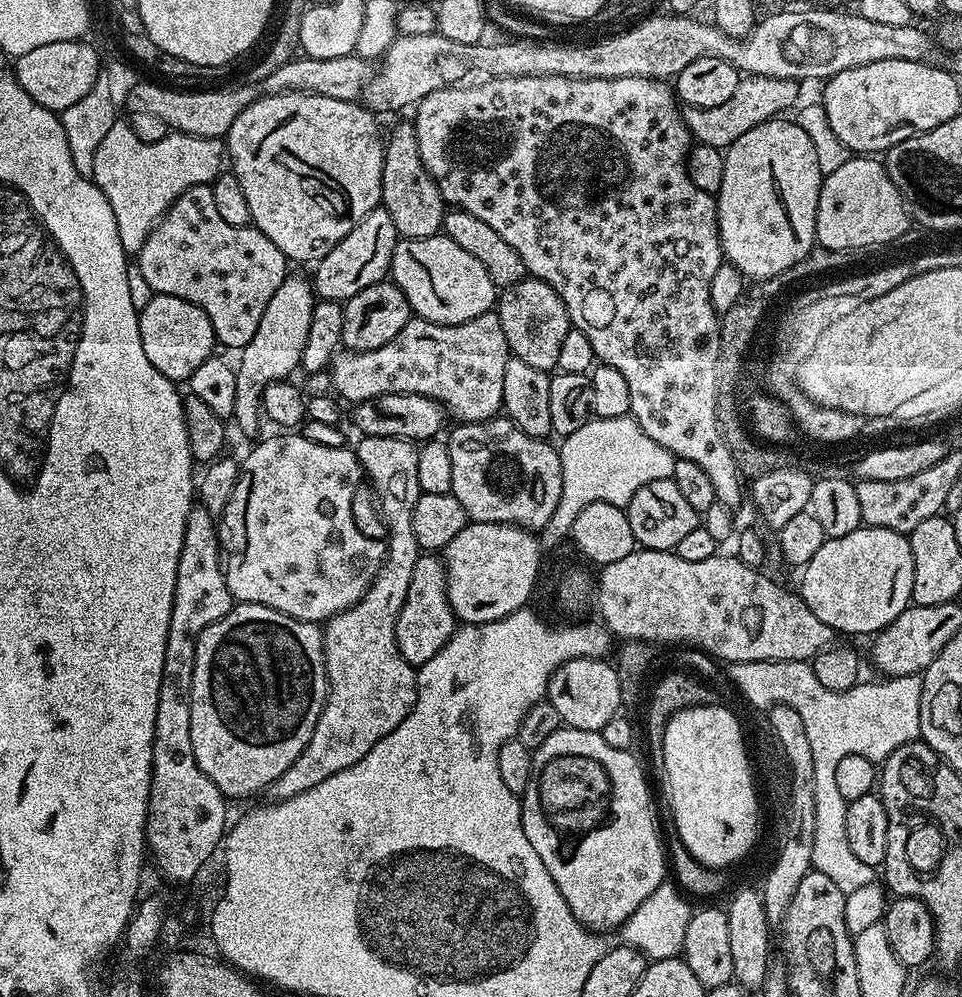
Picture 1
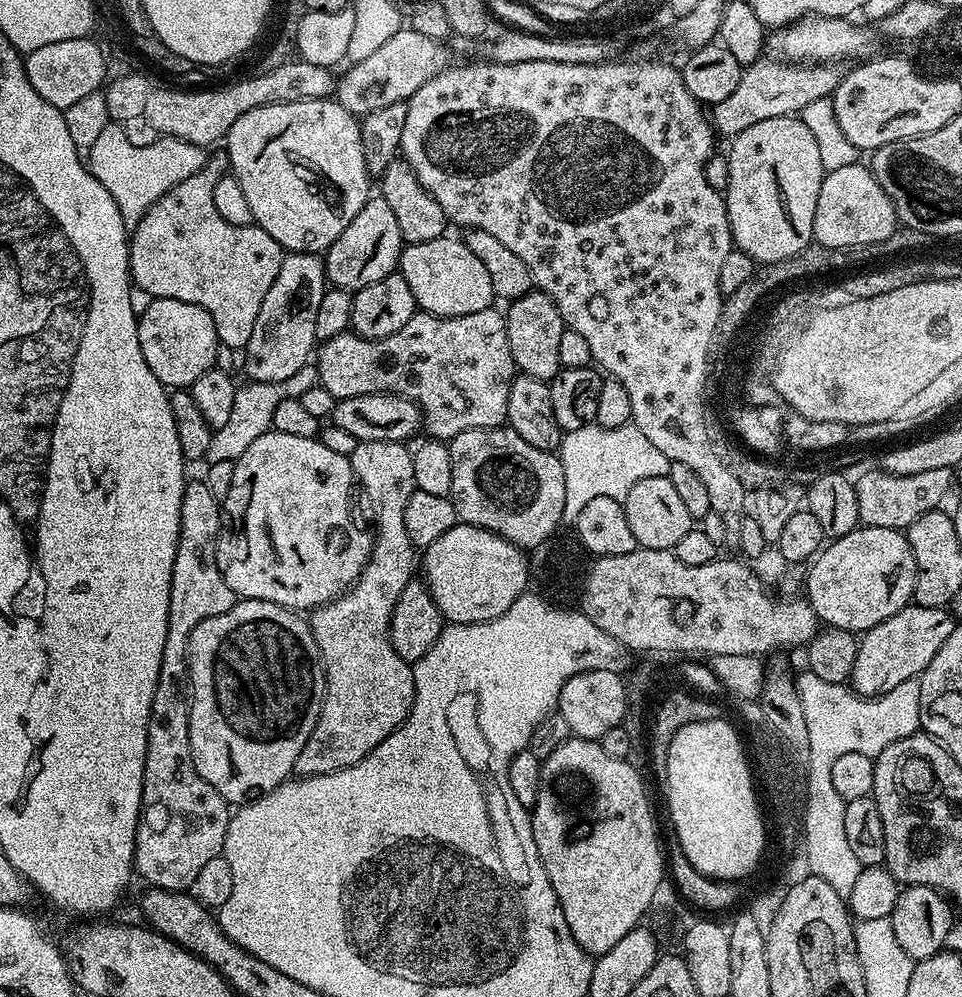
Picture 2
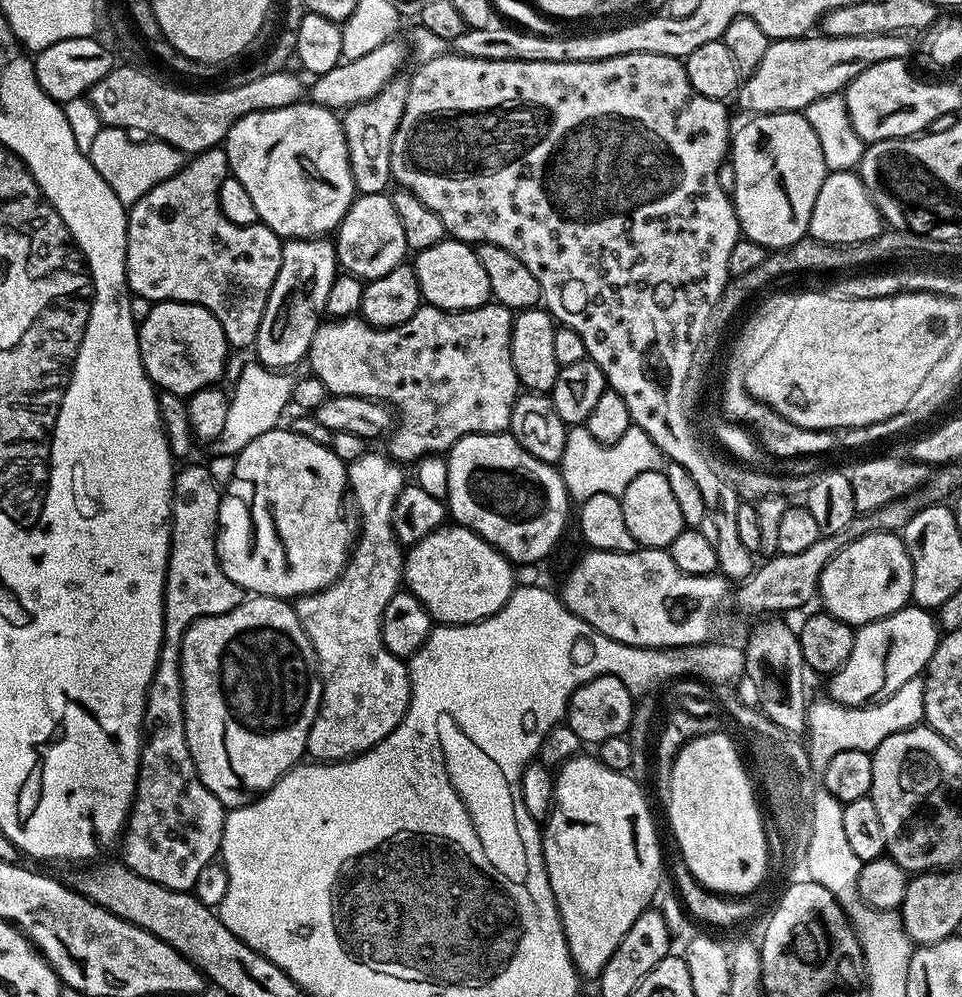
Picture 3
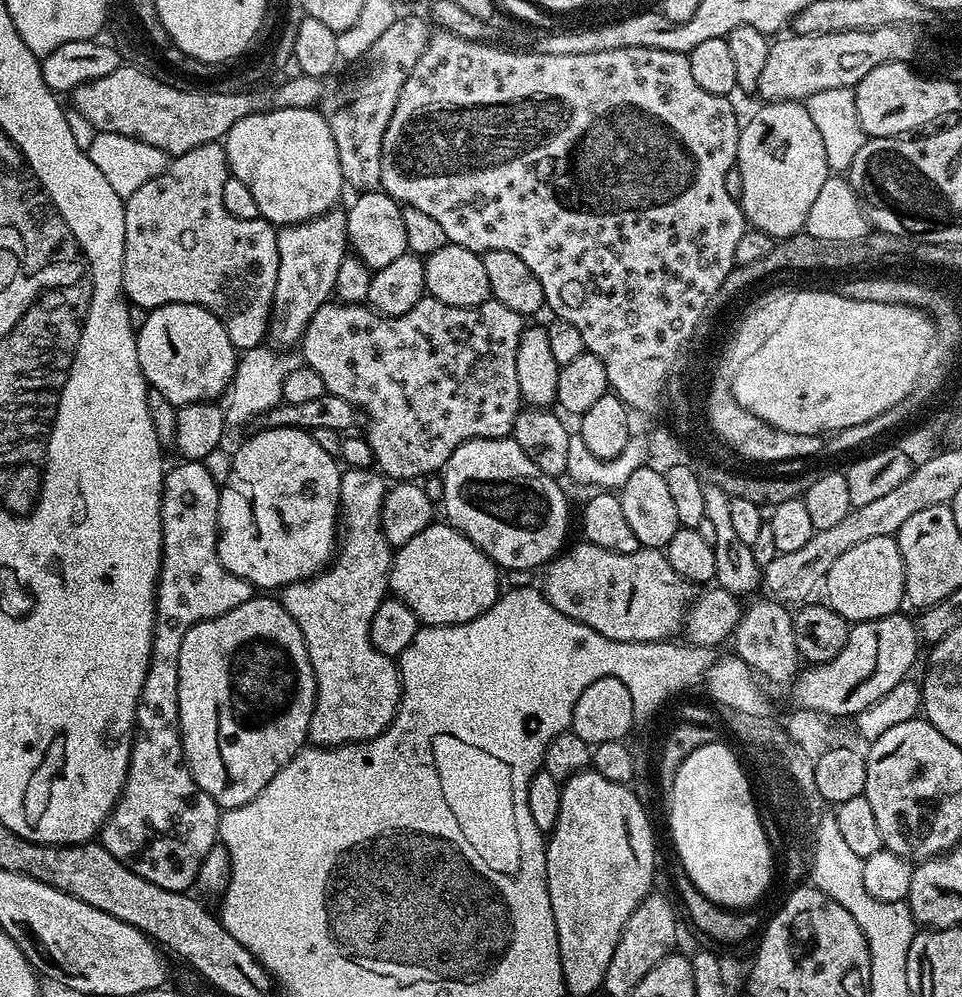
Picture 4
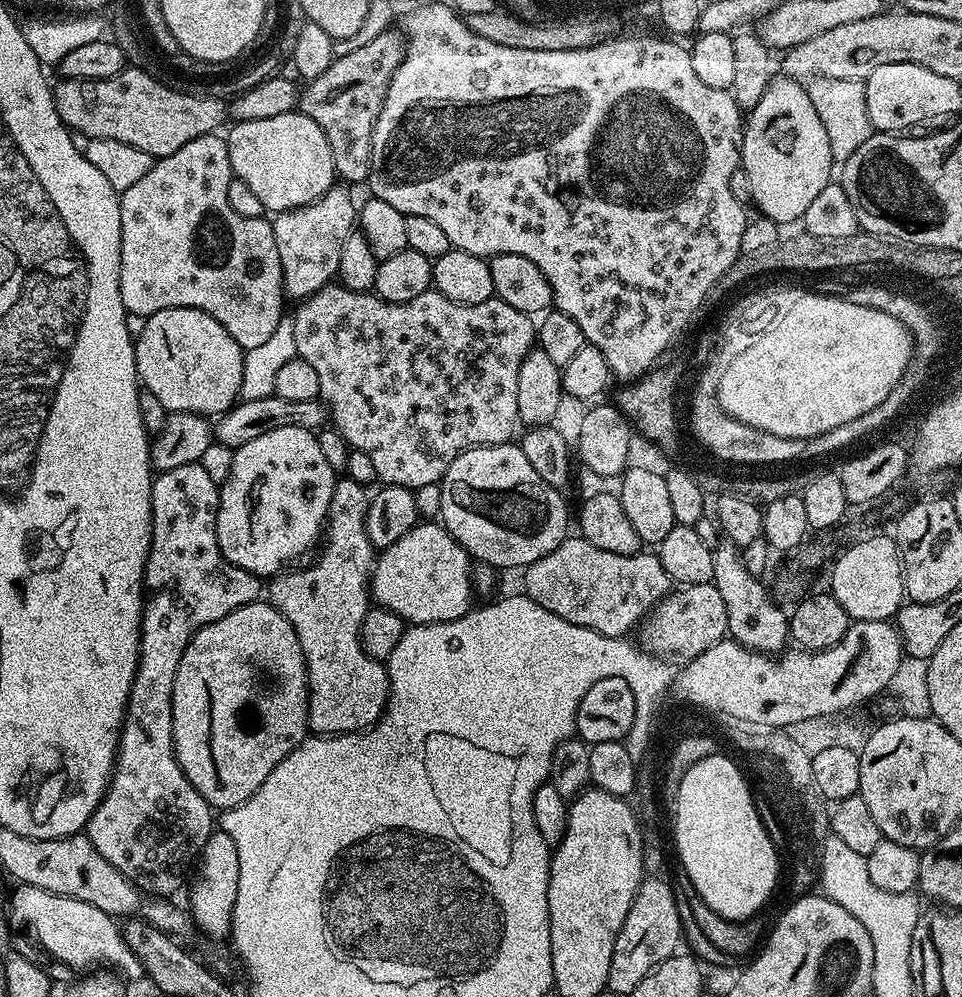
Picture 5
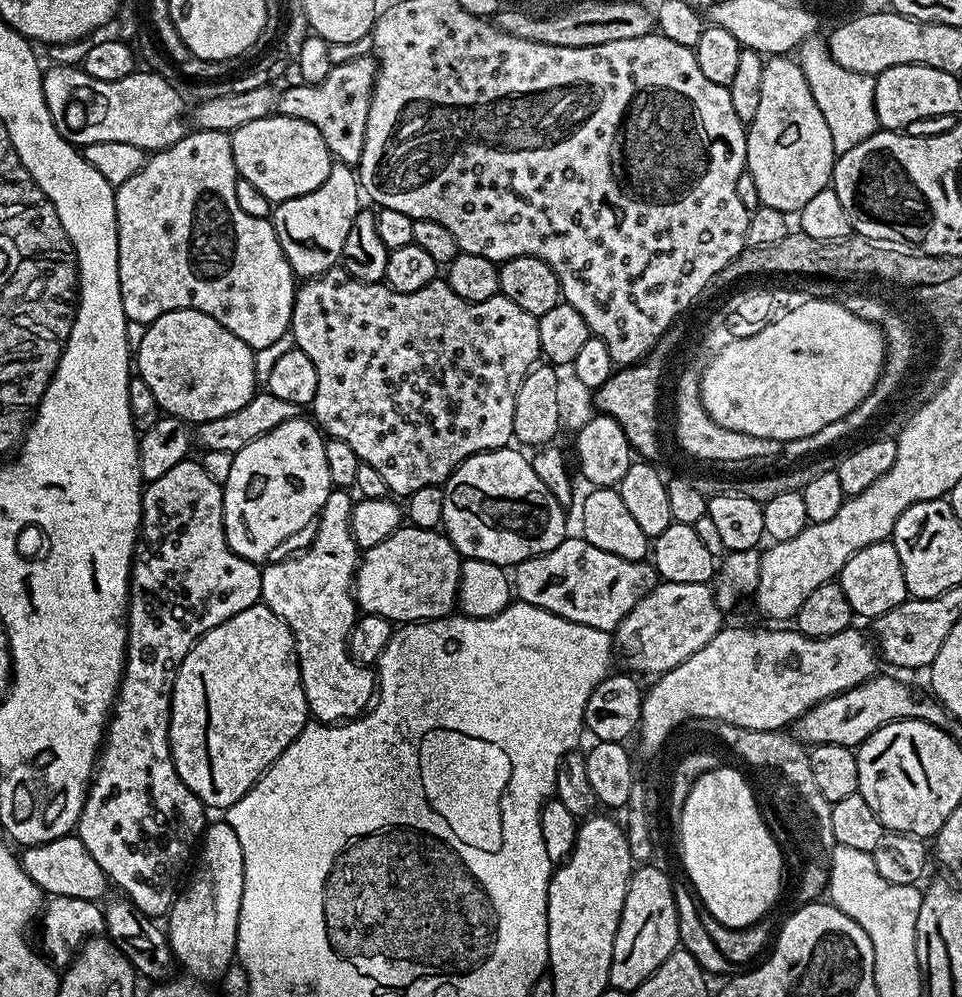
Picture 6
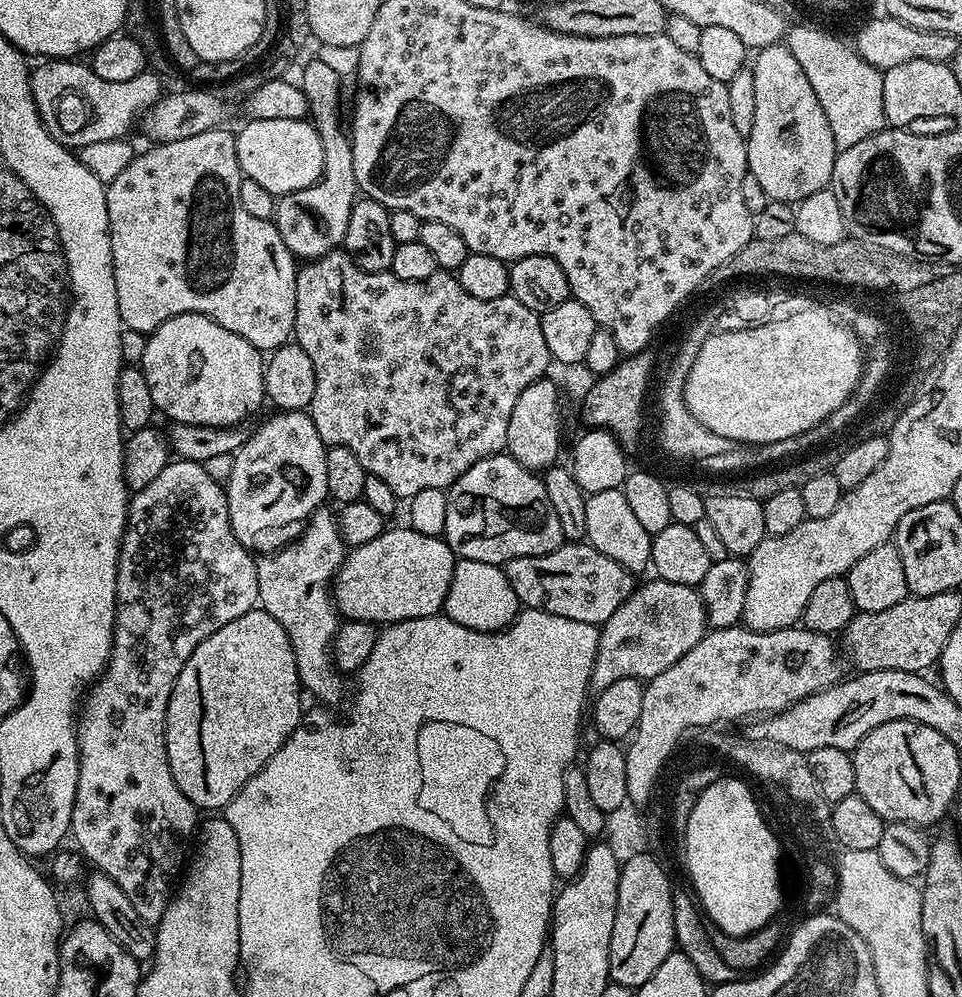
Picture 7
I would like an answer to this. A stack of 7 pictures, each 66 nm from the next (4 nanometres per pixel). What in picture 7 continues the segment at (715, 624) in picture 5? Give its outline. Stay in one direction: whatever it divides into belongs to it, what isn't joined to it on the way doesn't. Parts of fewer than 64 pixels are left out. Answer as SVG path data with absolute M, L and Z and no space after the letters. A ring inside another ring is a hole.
M651 579L641 588L640 585L633 587L632 593L624 599L622 606L618 606L618 610L614 610L614 614L610 614L610 618L600 628L600 641L594 658L592 677L588 679L589 689L593 693L606 690L606 686L627 676L634 676L641 682L653 680L655 676L662 674L662 670L674 666L674 662L678 662L678 658L682 658L686 650L694 650L694 646L698 646L698 642L704 637L708 619L699 591L690 586L682 586L678 582Z

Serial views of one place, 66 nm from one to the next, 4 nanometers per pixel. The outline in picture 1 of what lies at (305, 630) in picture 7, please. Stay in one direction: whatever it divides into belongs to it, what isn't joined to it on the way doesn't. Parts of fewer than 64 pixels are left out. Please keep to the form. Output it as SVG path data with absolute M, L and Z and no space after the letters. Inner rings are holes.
M361 435L359 439L360 445L355 445L354 451L361 465L380 464L376 472L376 492L380 495L380 508L388 527L384 564L359 602L323 625L328 700L302 754L298 754L295 762L271 784L270 792L276 795L277 801L294 798L366 758L382 738L412 713L416 701L417 669L406 662L398 650L396 623L402 602L406 602L406 590L410 590L414 562L418 562L422 554L418 538L414 538L414 506L421 493L418 470L414 467L414 456L404 454L408 450L407 441L394 444L392 436ZM390 454L394 454L394 462ZM406 462L408 482L404 480Z

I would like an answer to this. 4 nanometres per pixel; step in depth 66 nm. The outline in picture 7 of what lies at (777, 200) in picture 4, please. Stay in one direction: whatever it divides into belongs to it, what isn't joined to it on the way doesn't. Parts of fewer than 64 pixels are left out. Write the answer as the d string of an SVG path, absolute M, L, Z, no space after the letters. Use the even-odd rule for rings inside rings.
M783 43L771 44L755 53L750 67L754 74L754 126L746 137L748 145L748 171L762 186L769 201L780 200L782 203L795 205L805 200L810 194L829 187L832 183L832 171L837 150L834 146L834 134L830 134L830 122L826 122L826 113L814 90L802 74L802 66L794 54Z

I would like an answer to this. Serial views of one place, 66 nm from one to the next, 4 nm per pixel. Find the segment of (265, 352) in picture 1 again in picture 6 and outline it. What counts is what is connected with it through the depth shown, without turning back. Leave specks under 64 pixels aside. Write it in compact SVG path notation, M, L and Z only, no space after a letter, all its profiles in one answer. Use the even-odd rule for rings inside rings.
M336 162L333 163L330 174L326 174L326 182L322 182L318 190L310 190L310 194L298 198L281 200L271 209L274 234L278 234L282 254L286 254L286 262L290 262L293 276L321 276L326 270L341 263L346 234L350 234L350 225L362 210L360 200L362 201L362 189L357 169L351 164Z

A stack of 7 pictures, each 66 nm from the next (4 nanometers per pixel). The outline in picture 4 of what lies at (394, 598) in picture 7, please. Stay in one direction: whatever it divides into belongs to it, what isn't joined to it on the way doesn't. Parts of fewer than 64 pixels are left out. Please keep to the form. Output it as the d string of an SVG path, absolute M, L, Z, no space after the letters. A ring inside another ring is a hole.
M433 522L395 549L388 587L395 599L414 610L421 625L446 626L470 622L490 610L502 595L500 576L501 569L470 538L447 522Z

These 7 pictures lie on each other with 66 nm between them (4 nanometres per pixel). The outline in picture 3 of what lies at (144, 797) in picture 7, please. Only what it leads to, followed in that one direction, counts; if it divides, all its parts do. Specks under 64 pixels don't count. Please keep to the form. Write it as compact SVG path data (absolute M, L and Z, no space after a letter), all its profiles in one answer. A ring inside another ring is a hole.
M203 463L191 464L184 466L189 468L181 467L177 471L176 481L172 484L172 541L164 587L164 641L160 647L158 666L154 670L154 678L150 682L146 698L136 796L132 799L128 822L124 826L122 839L118 844L118 849L120 848L121 854L124 855L121 856L122 863L130 870L134 870L134 874L142 878L150 878L150 882L158 882L170 890L179 892L192 892L204 872L204 867L212 859L214 861L217 859L226 815L224 804L218 802L218 798L214 798L214 794L210 794L210 790L206 790L206 786L198 778L190 754L190 746L186 742L180 643L186 630L198 618L226 614L246 598L244 589L230 582L230 578L226 578L220 559L216 557L216 529L222 495L221 485L214 482L214 478Z

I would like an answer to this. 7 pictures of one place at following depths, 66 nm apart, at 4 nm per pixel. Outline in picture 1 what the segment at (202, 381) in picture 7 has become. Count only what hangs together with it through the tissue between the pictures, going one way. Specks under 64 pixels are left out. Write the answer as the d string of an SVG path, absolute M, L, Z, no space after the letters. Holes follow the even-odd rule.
M153 295L152 301L140 313L140 333L142 334L142 350L146 350L146 358L150 358L150 366L158 370L168 380L187 382L213 355L218 341L210 326L210 318L198 306L173 296Z

